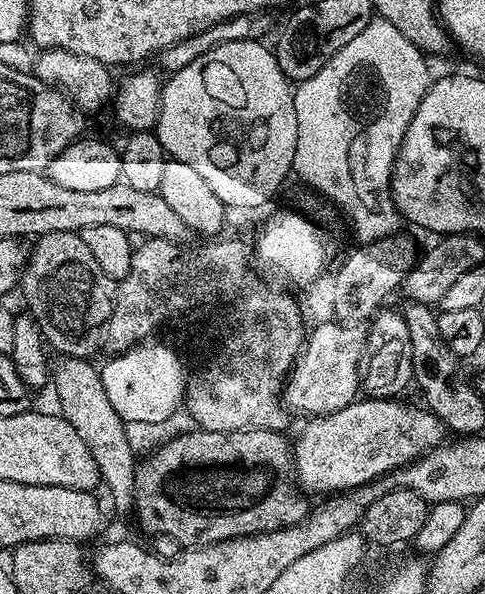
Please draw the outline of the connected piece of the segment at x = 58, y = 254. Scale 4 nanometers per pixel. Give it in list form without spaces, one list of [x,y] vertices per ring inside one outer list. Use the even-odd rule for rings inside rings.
[[[53,231],[47,235],[37,236],[35,247],[28,251],[26,268],[22,271],[20,292],[26,298],[29,314],[34,316],[40,325],[42,337],[51,348],[63,351],[63,356],[71,359],[90,359],[102,347],[102,331],[109,328],[110,319],[114,316],[116,302],[116,280],[108,277],[96,257],[92,257],[92,249],[84,245],[81,234],[77,231]]]

